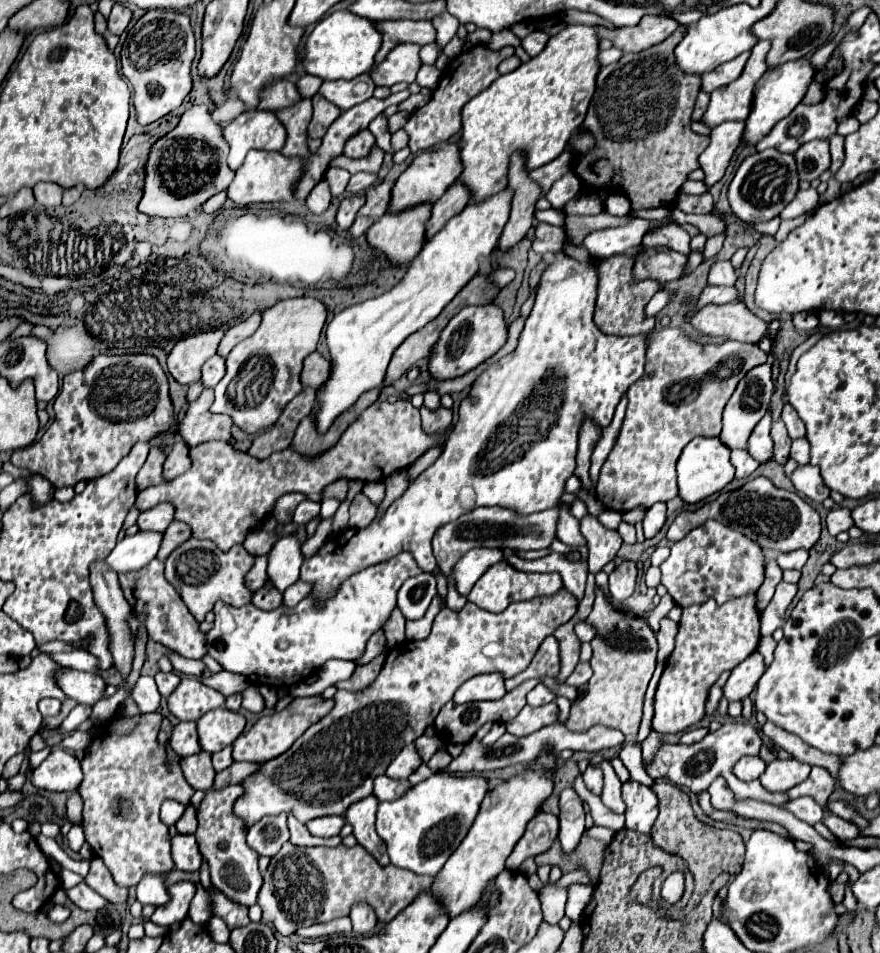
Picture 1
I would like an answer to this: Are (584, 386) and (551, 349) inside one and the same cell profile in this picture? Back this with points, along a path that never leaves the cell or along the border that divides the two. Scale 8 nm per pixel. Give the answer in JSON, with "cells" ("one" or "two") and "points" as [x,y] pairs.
{"cells":"one","points":[[570,370]]}

